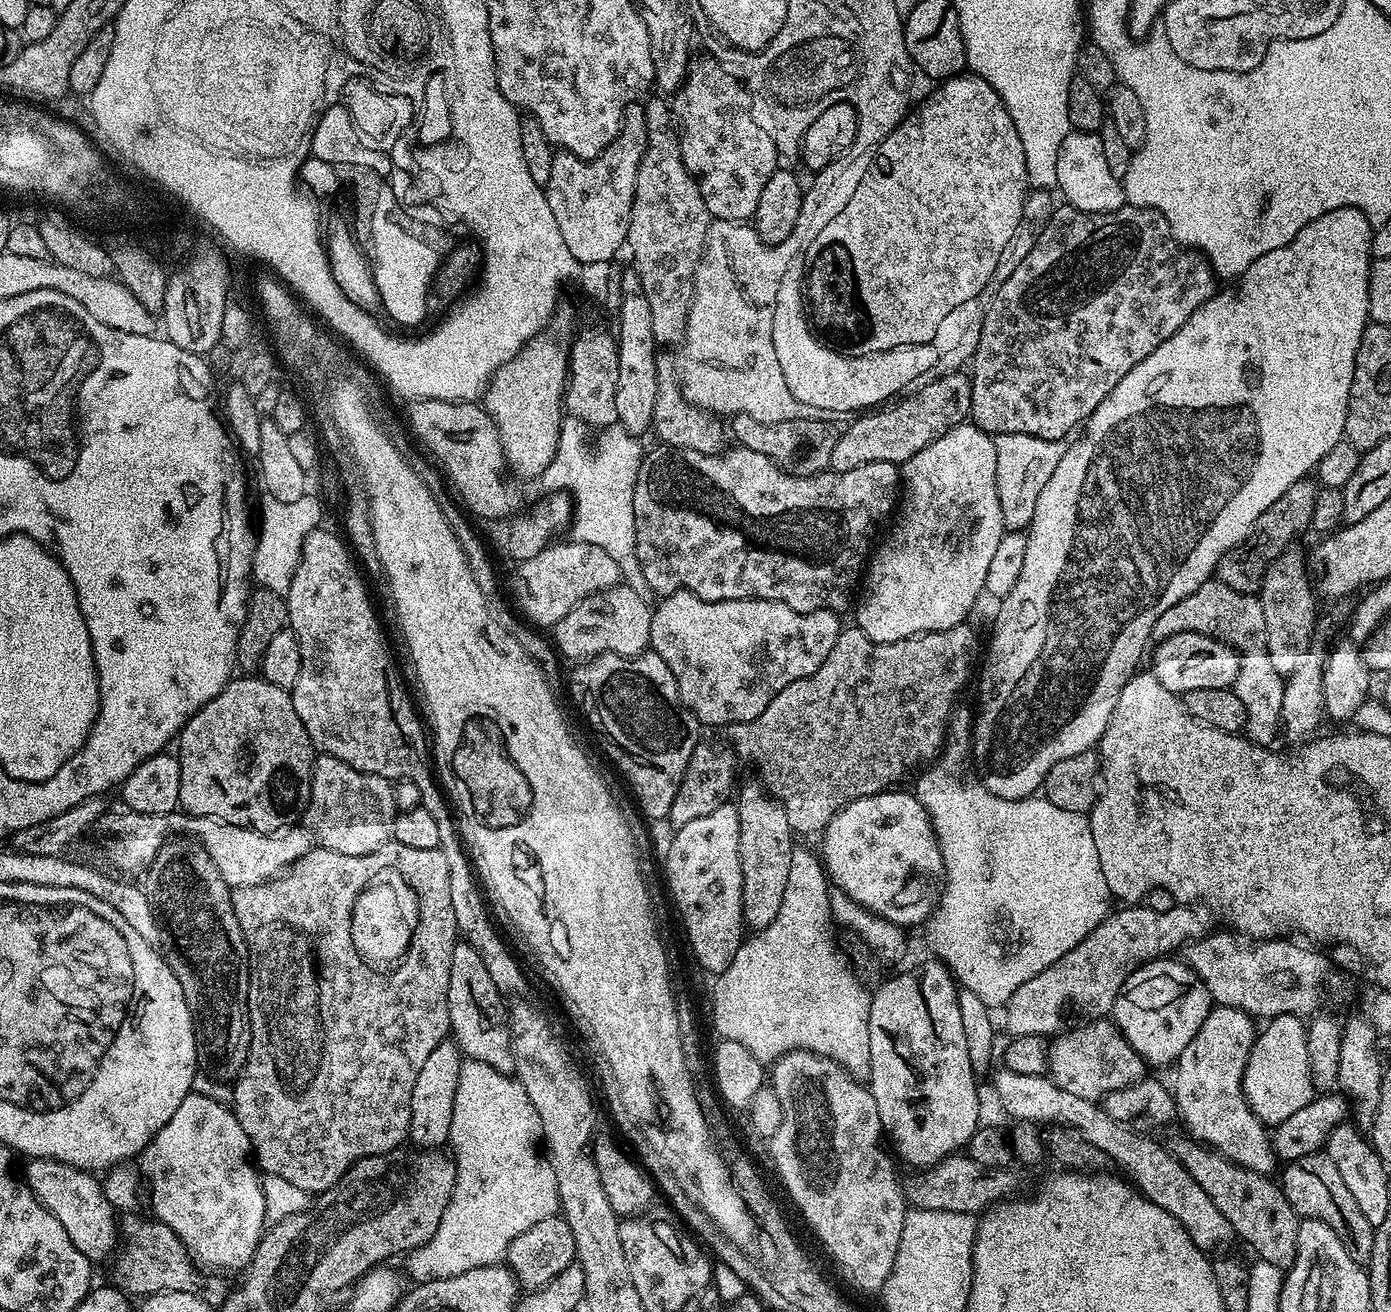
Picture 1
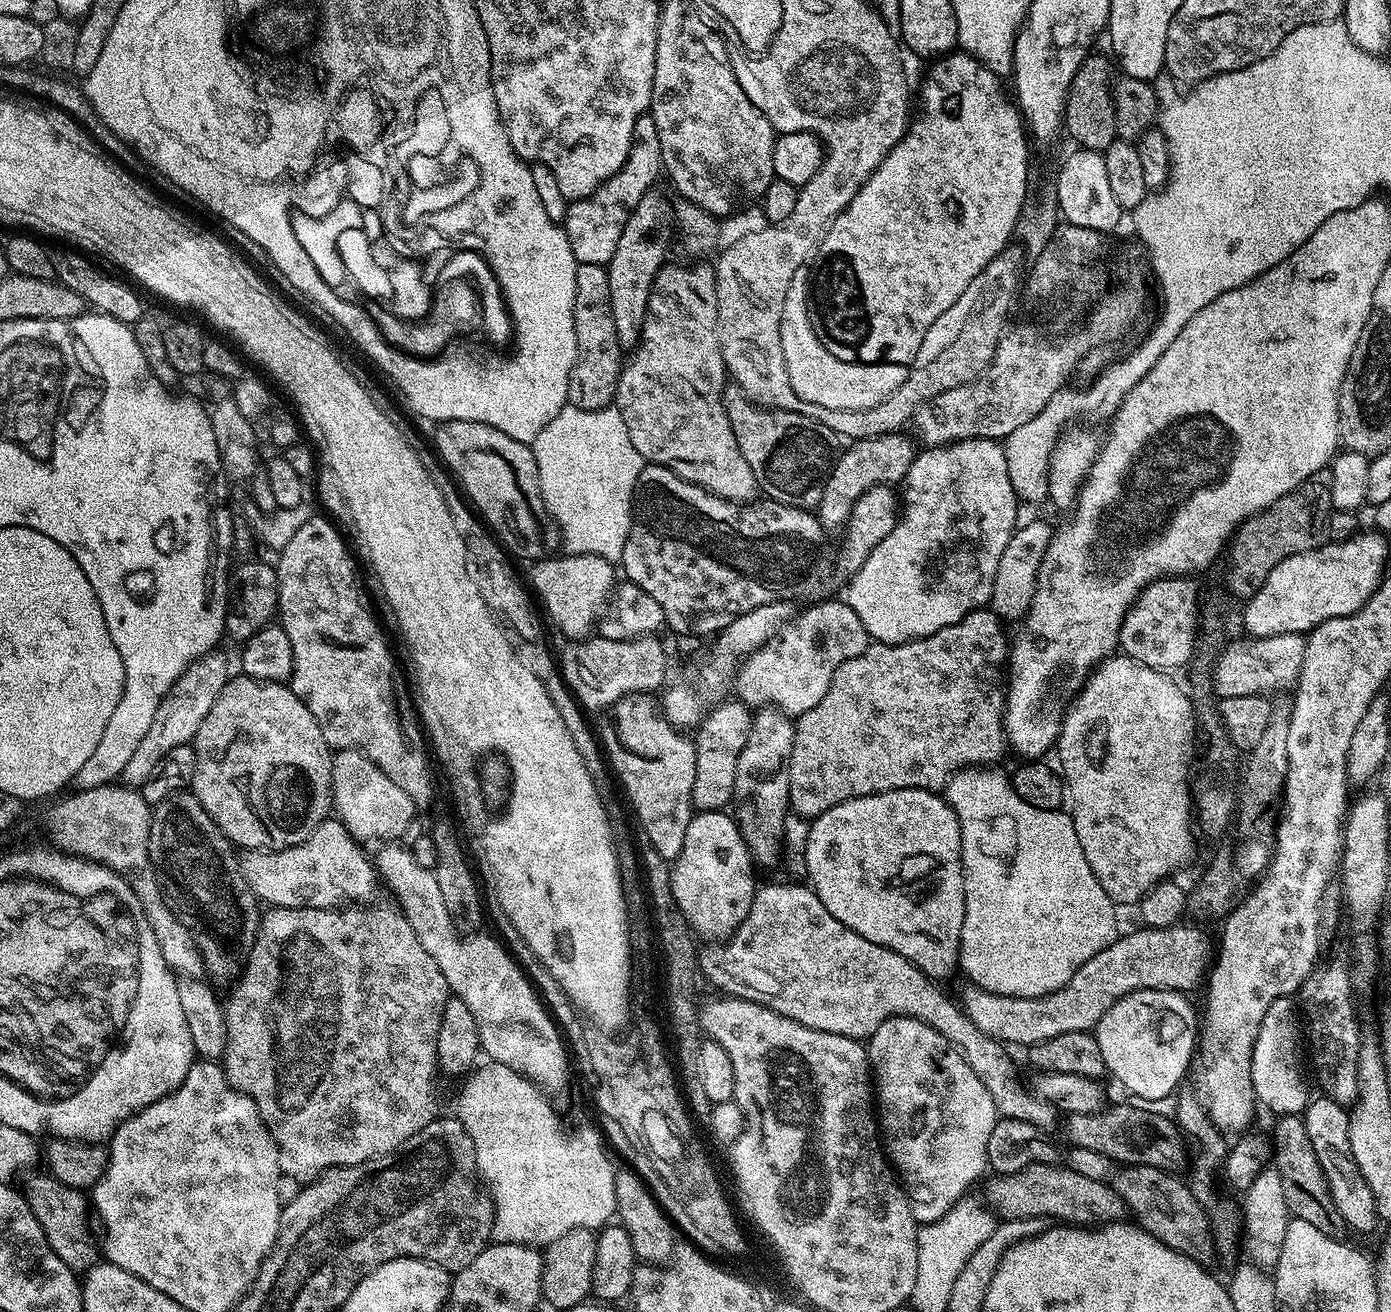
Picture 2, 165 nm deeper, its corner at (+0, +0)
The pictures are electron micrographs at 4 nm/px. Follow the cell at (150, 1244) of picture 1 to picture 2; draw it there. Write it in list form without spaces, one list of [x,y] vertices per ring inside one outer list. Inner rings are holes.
[[[42,1172],[31,1173],[25,1182],[22,1192],[31,1212],[37,1218],[39,1225],[50,1242],[51,1249],[57,1254],[72,1272],[80,1274],[89,1270],[98,1260],[98,1250],[94,1248],[88,1236],[86,1216],[90,1214],[87,1195],[79,1188],[68,1187],[58,1182],[51,1174]]]

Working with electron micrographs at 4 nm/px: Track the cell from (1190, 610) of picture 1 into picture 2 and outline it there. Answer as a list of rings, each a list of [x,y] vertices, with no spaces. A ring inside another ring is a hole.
[[[1164,577],[1141,592],[1140,599],[1133,604],[1120,628],[1119,647],[1123,655],[1161,670],[1173,670],[1179,664],[1189,663],[1202,607],[1200,592],[1194,581],[1185,577]]]

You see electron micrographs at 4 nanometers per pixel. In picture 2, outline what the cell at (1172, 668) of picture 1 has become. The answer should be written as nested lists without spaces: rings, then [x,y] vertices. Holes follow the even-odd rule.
[[[1287,632],[1277,636],[1243,639],[1237,644],[1229,643],[1217,658],[1212,672],[1217,697],[1238,698],[1239,696],[1273,694],[1272,692],[1278,691],[1279,688],[1290,687],[1291,689],[1299,681],[1304,661],[1305,637],[1303,635]]]

